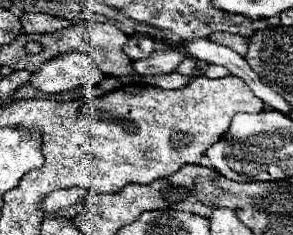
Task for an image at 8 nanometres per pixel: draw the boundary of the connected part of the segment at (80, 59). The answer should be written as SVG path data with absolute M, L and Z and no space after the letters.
M70 52L44 62L33 73L31 85L42 92L64 92L76 86L96 86L102 78L104 74L86 54Z

